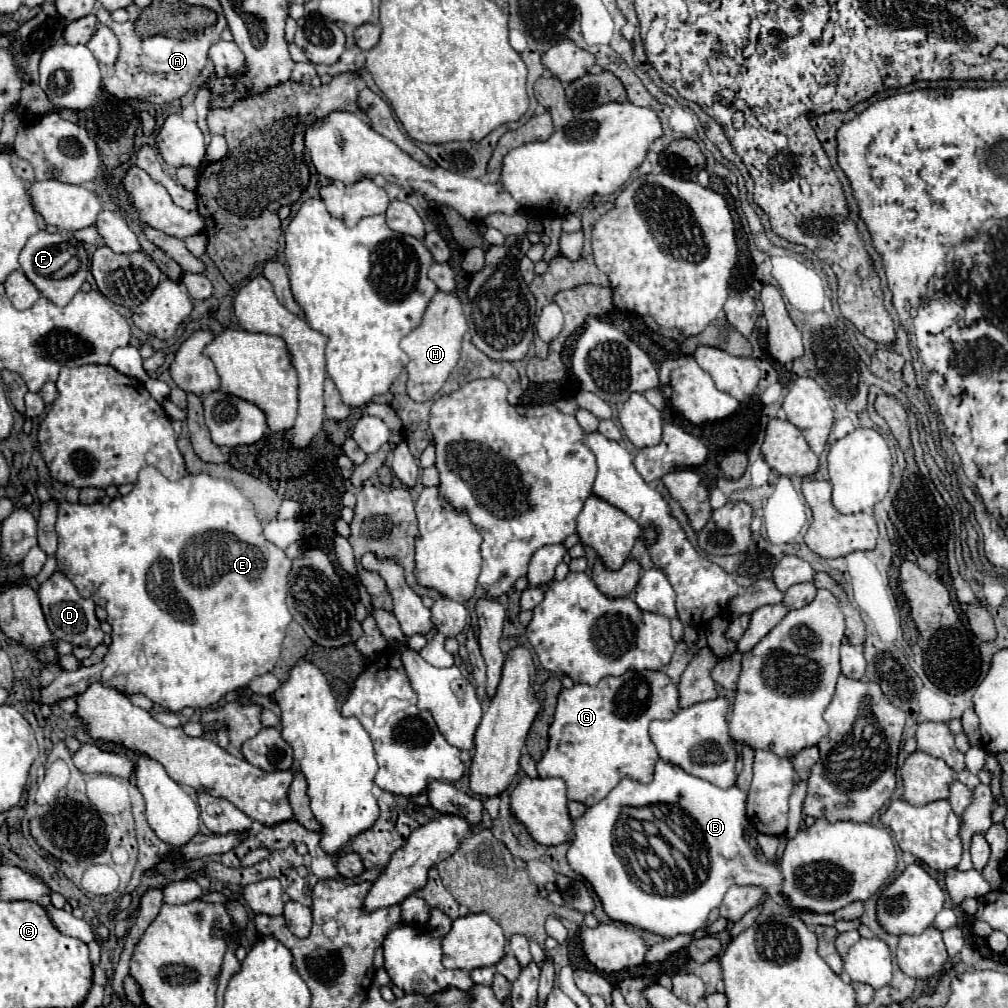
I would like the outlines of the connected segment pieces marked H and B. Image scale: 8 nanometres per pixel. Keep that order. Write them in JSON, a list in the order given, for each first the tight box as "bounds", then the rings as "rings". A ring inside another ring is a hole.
[{"bounds":[401,291,467,401],"rings":[[[437,291],[425,311],[423,323],[401,341],[401,349],[409,355],[407,391],[411,399],[429,401],[445,385],[449,373],[455,369],[459,361],[461,341],[465,331],[467,331],[467,319],[463,315],[463,307],[457,295]]]},{"bounds":[567,759,787,939],"rings":[[[659,759],[651,783],[643,785],[623,779],[603,801],[589,807],[581,819],[577,819],[573,825],[575,839],[567,851],[567,861],[573,871],[583,875],[593,885],[593,891],[601,899],[611,921],[621,921],[665,939],[681,933],[695,933],[705,927],[709,913],[719,907],[725,891],[733,885],[757,885],[767,889],[771,899],[785,909],[787,901],[781,895],[781,871],[771,863],[761,863],[751,853],[749,843],[745,843],[745,799],[747,793],[739,787],[719,789],[709,781],[693,777]],[[629,807],[651,807],[653,815],[663,819],[691,849],[691,875],[675,883],[671,891],[663,889],[663,895],[657,891],[649,873],[641,869],[635,859],[631,831],[639,831],[635,829],[639,821],[629,815]],[[705,863],[709,863],[709,875],[705,875],[705,883],[699,887],[699,873],[705,871],[701,869]]]}]

